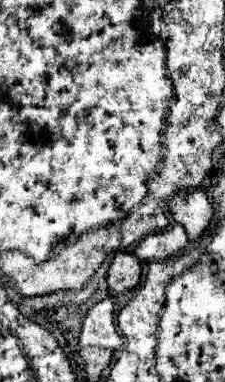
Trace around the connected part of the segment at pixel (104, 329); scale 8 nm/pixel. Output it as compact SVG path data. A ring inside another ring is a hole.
M105 298L99 304L95 304L83 318L79 346L81 348L99 346L99 348L117 350L121 344L123 344L123 338L119 336L113 324L113 300Z

